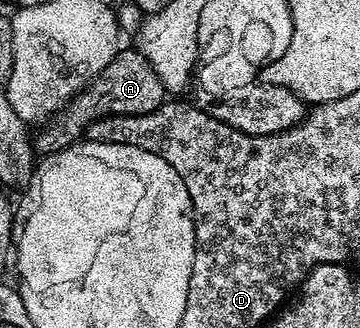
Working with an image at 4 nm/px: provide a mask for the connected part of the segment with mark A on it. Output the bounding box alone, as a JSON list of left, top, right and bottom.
[41,48,167,153]

